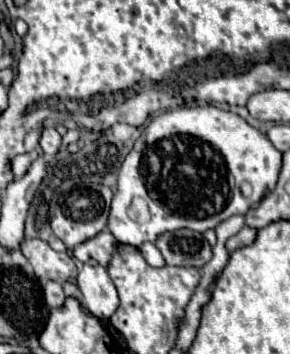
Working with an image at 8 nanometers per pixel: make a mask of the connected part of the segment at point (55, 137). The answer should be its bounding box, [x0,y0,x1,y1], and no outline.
[39,128,61,156]

